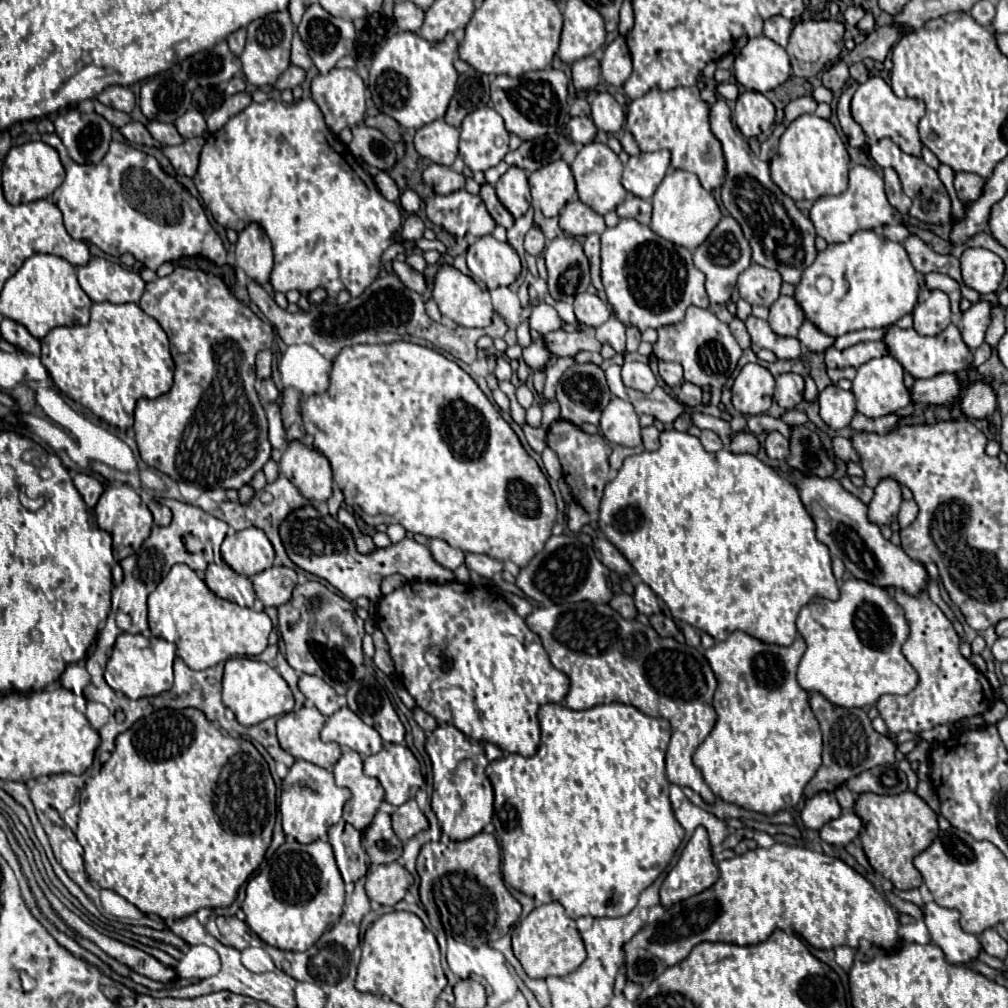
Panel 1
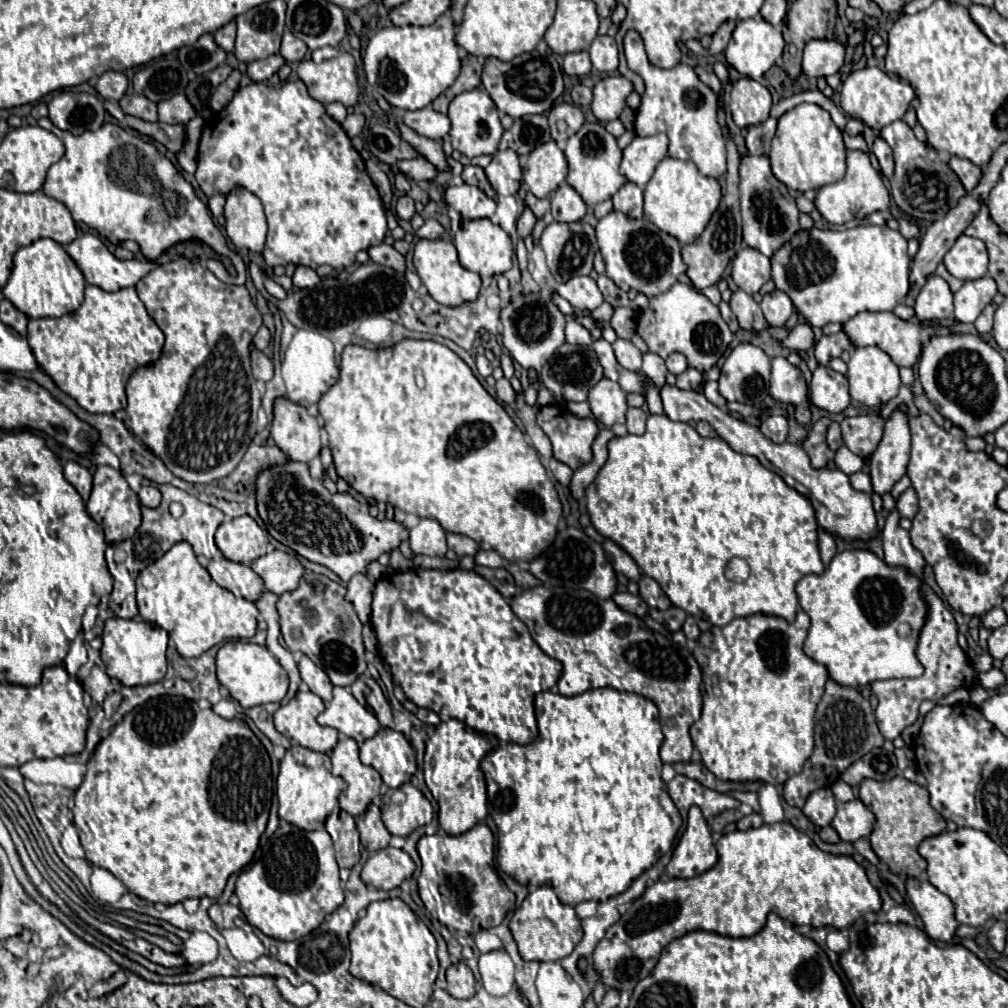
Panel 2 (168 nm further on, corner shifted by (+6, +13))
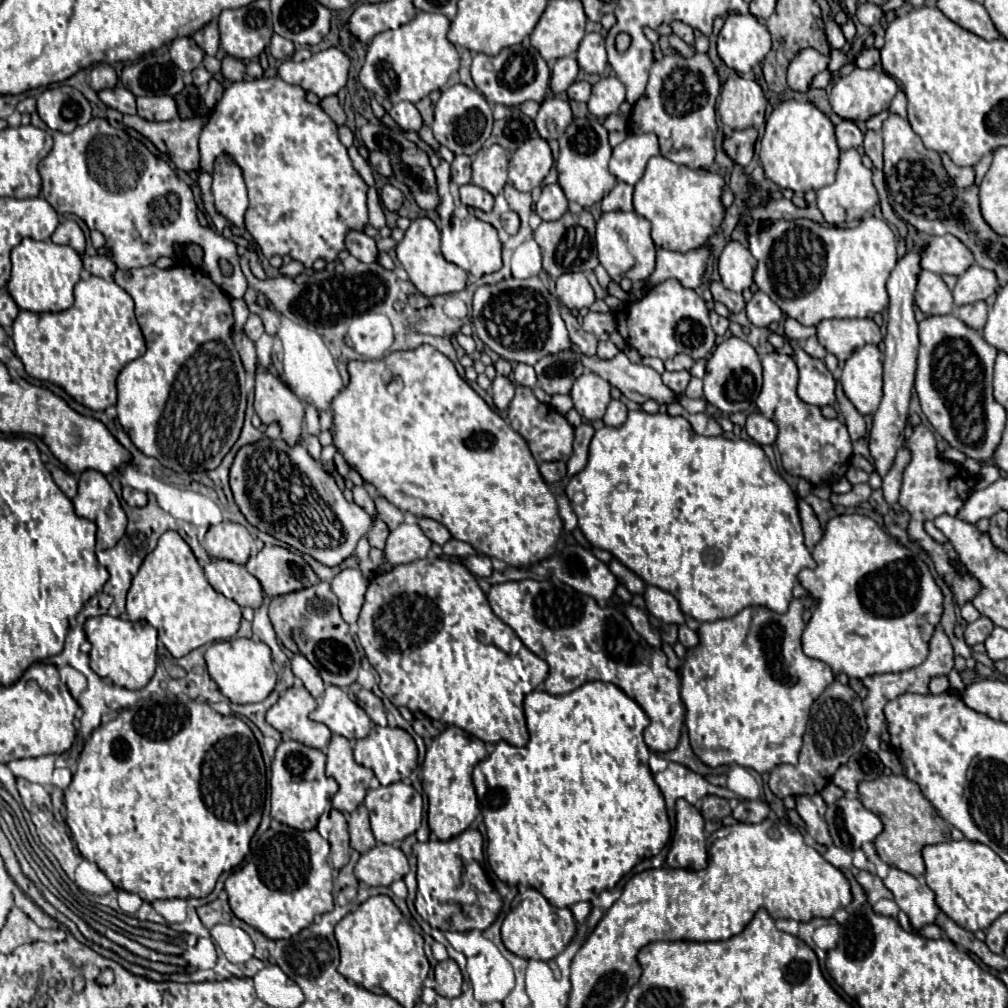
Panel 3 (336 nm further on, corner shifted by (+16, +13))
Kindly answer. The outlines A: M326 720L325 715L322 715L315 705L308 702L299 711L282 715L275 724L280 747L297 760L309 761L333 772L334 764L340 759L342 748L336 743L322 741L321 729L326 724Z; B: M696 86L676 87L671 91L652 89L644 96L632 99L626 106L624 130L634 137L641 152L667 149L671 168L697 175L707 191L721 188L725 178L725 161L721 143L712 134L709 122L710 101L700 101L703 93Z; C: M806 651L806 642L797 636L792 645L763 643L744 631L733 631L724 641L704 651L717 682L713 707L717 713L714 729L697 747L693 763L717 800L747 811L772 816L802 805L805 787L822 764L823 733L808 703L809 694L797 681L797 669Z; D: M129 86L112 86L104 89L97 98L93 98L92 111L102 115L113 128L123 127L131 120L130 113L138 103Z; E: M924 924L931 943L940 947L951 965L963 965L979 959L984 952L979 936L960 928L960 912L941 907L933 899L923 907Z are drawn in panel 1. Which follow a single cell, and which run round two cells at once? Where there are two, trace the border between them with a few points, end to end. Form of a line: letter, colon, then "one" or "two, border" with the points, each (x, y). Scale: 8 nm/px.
A: one
B: one
C: one
D: two, border (96, 98), (103, 104), (128, 114)
E: one

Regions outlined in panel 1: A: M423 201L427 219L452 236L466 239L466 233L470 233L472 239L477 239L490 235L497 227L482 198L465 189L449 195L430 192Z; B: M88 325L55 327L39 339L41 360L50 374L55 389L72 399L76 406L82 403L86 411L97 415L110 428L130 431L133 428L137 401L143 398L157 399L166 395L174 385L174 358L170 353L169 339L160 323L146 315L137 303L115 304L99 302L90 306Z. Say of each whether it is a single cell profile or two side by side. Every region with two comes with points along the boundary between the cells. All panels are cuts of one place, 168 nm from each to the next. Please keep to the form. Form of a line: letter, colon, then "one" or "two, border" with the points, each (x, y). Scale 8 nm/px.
A: one
B: one

